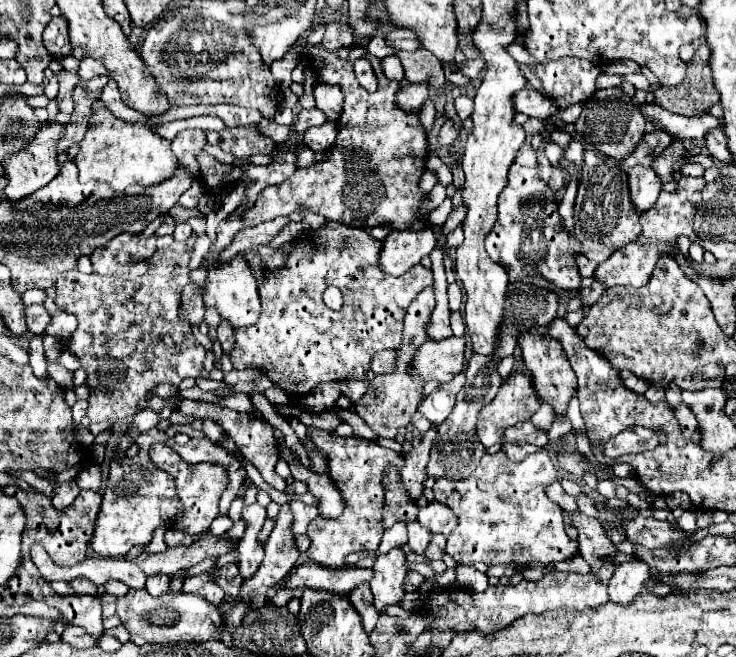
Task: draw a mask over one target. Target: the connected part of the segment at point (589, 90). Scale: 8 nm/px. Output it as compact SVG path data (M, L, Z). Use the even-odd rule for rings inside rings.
M561 59L557 63L535 65L533 73L543 81L543 91L563 109L583 103L593 95L599 67L586 59Z

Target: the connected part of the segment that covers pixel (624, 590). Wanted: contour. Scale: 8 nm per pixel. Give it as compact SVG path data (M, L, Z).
M643 561L621 563L609 581L609 599L613 603L631 603L649 579L649 565Z

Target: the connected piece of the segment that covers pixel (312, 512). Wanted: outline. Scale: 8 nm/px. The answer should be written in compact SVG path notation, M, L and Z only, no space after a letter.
M293 499L289 503L293 503L293 515L295 515L295 523L291 527L292 533L305 534L310 522L319 517L319 511L315 507L309 507L309 505L297 501L297 499Z

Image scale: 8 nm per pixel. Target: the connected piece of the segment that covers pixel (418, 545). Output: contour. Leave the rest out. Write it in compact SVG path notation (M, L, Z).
M409 521L407 523L407 531L409 531L409 547L415 553L423 553L429 545L431 539L431 531L423 525L419 525L419 521Z

